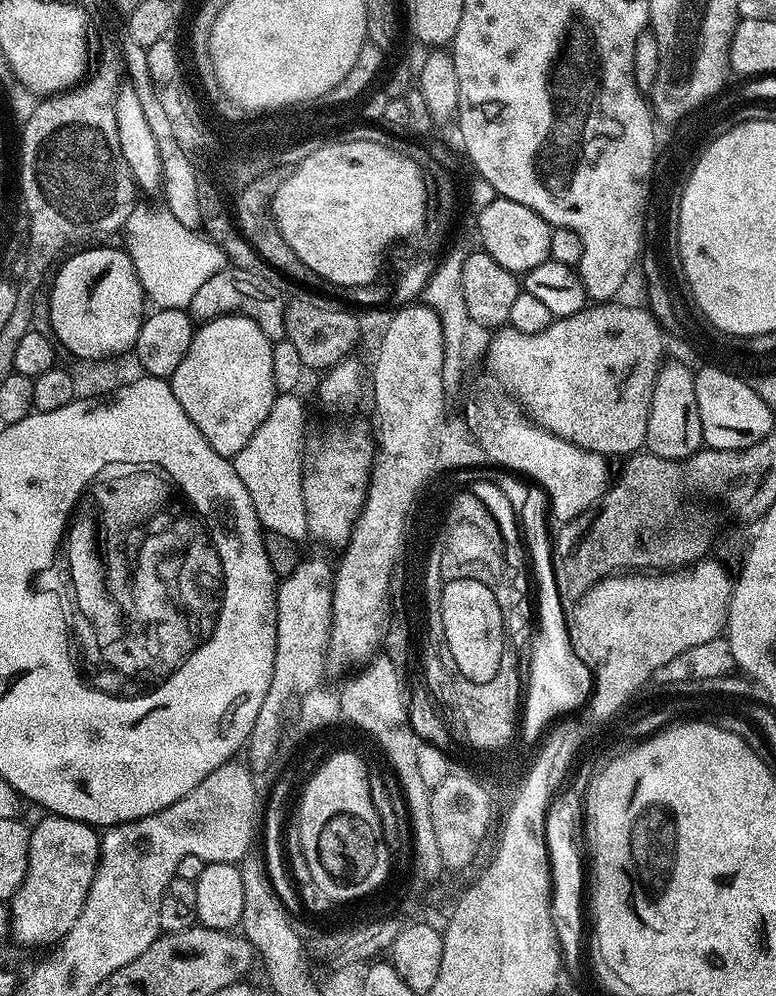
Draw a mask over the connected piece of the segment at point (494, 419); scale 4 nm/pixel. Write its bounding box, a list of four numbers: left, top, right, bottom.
[475,407,610,522]

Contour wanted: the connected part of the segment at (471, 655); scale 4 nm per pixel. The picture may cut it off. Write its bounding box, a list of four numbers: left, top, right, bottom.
[441,578,506,680]

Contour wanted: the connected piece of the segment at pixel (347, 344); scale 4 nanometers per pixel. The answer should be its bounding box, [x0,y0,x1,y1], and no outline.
[284,296,360,370]

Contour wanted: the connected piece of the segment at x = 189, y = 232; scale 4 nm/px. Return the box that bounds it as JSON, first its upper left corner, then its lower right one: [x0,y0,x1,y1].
[123,206,226,309]

